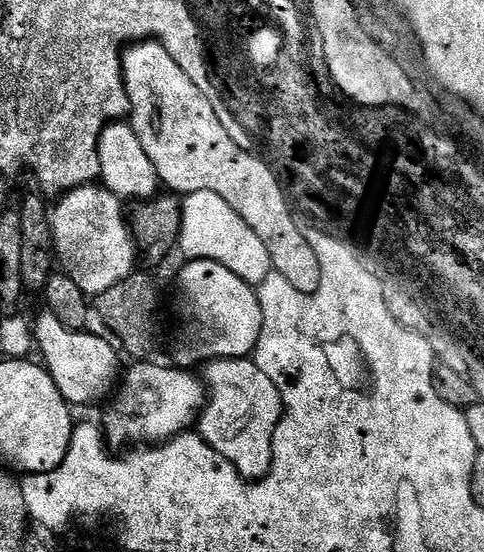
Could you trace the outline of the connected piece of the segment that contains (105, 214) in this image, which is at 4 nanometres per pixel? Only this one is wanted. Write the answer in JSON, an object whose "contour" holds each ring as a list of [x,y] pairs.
{"contour":[[[101,184],[77,186],[57,199],[54,214],[49,215],[50,231],[54,233],[53,253],[61,269],[88,296],[108,292],[112,284],[120,284],[135,273],[136,243],[119,198]]]}

